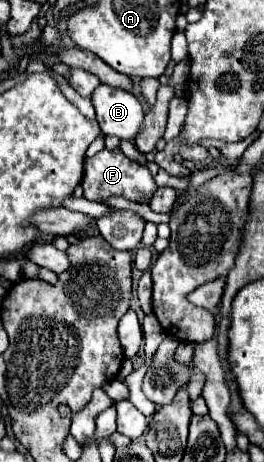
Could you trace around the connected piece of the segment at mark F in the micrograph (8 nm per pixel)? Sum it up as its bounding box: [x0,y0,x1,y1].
[82,148,158,204]

